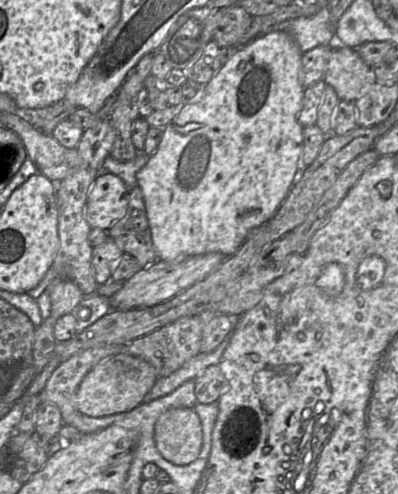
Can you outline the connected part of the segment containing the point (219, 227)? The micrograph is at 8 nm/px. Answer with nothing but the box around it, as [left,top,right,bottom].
[137,29,305,260]

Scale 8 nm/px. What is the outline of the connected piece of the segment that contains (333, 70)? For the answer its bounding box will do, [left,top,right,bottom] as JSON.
[323,47,376,102]

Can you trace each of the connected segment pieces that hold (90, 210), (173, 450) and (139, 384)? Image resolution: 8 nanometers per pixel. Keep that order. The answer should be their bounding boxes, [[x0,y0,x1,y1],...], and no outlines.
[[85,172,129,230],[154,407,202,465],[76,352,158,417]]

